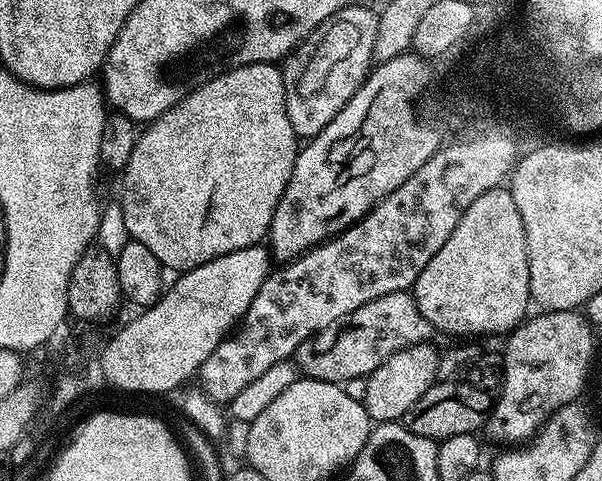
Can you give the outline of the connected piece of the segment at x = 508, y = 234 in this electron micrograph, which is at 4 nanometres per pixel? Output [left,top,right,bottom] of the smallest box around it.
[414,186,530,338]

